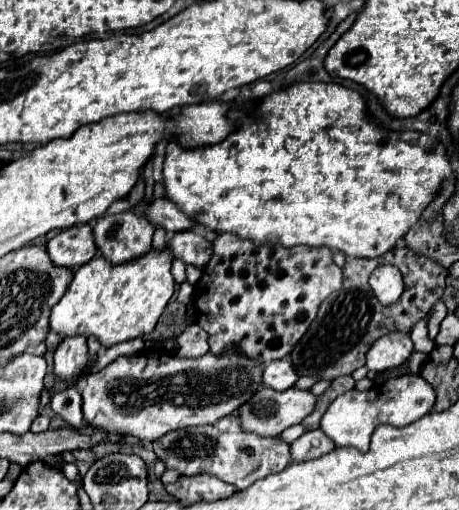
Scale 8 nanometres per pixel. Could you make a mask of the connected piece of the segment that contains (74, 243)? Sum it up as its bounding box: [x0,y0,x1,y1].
[48,225,96,269]

